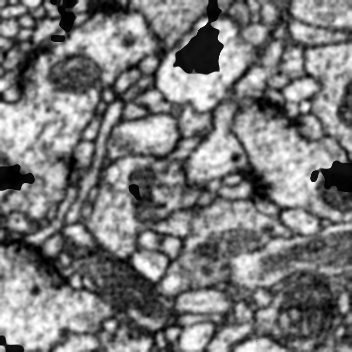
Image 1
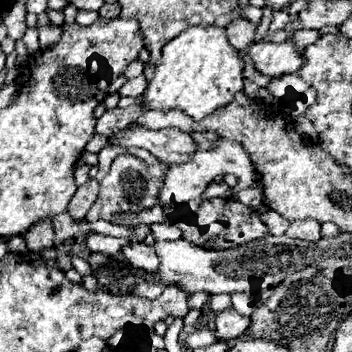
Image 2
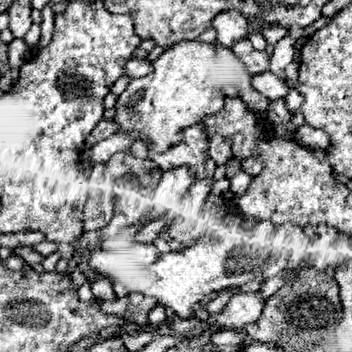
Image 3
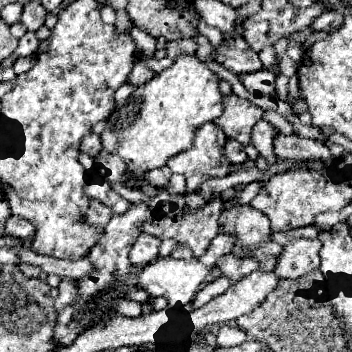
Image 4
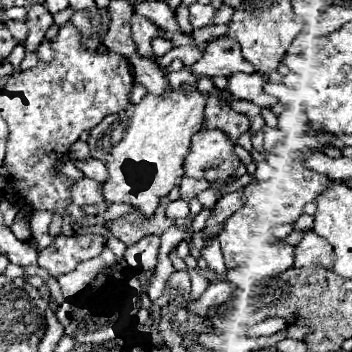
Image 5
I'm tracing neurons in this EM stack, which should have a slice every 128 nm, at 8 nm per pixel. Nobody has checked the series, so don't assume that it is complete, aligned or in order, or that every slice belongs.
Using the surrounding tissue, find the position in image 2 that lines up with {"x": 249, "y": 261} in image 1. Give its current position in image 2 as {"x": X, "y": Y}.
{"x": 248, "y": 264}

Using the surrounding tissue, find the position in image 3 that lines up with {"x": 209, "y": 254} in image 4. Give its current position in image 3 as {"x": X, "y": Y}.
{"x": 214, "y": 255}

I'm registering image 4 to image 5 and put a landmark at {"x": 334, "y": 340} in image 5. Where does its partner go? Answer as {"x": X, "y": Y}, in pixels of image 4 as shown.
{"x": 333, "y": 346}

